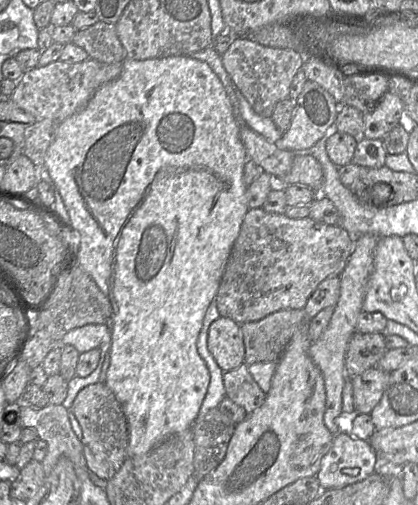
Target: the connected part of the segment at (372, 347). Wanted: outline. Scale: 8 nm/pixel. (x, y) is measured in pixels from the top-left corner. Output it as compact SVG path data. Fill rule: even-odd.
M356 331L348 343L345 355L347 377L351 379L368 369L376 368L387 350L383 333L361 333Z

